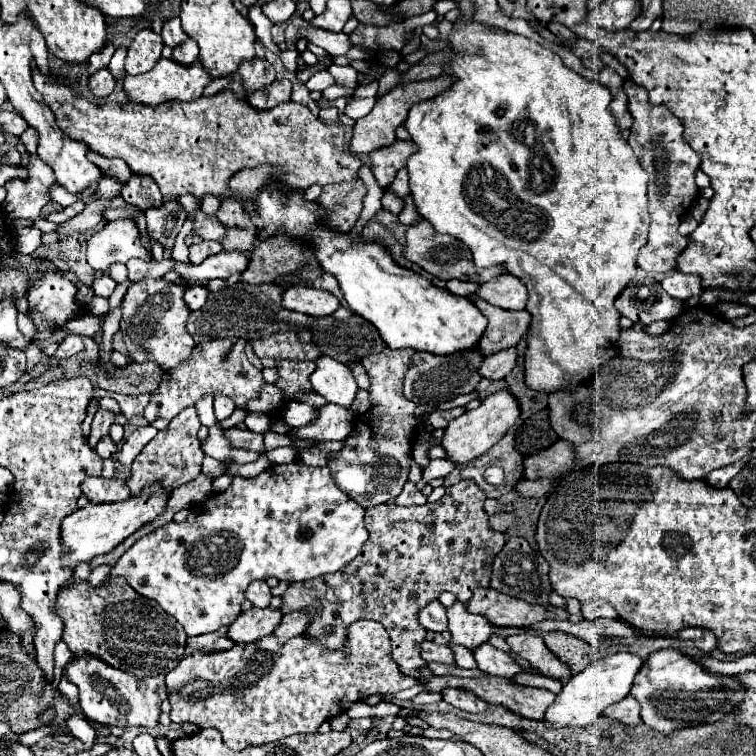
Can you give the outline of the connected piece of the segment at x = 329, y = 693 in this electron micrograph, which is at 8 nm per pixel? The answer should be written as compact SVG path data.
M355 621L349 627L349 641L345 649L327 649L325 645L299 635L279 645L273 635L251 645L235 645L219 653L195 653L185 657L173 671L167 673L167 691L171 701L171 721L183 725L193 723L199 729L217 729L229 749L241 751L251 745L263 745L295 733L315 733L327 719L345 713L355 701L377 693L397 693L401 689L419 685L419 679L405 677L389 651L389 635L377 621Z

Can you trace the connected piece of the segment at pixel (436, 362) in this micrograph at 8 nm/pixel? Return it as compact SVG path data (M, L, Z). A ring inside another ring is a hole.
M469 349L463 353L455 353L449 357L437 357L431 353L415 353L413 361L405 373L405 381L403 381L403 393L409 401L421 405L421 403L441 403L441 401L449 401L457 395L463 393L471 393L475 389L475 385L481 381L477 369L483 361L483 353L479 349Z

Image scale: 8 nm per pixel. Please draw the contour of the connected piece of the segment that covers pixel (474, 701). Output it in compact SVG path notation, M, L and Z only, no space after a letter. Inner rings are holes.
M445 689L443 701L447 701L449 705L453 705L461 711L469 711L469 713L483 713L487 709L487 703L483 703L473 693L463 691L463 689Z

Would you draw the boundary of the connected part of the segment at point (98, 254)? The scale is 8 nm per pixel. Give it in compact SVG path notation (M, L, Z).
M131 219L109 221L87 241L87 263L95 271L105 271L113 263L127 263L133 257L147 259L147 251Z

